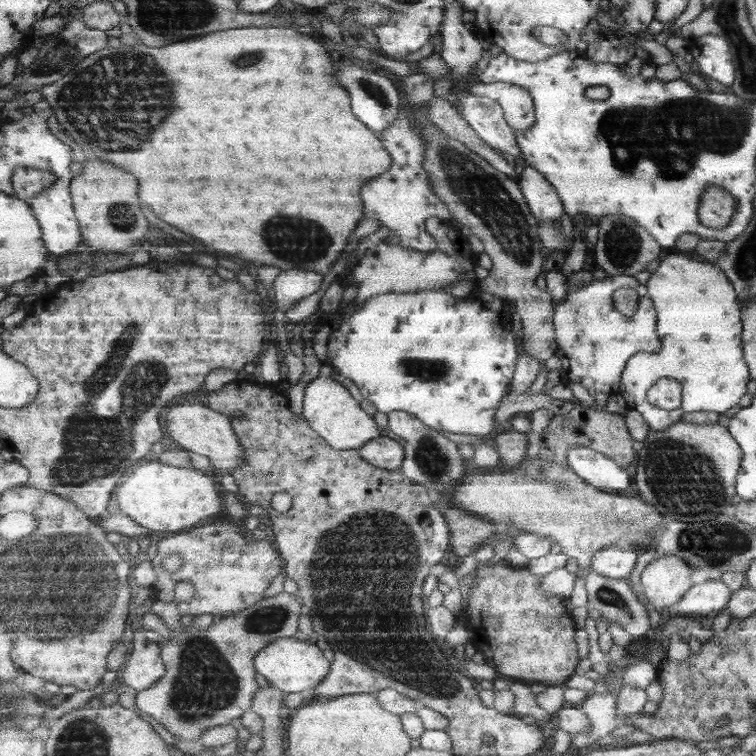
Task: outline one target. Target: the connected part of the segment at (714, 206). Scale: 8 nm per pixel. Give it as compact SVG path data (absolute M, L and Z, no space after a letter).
M706 186L698 202L698 218L706 227L722 229L728 225L730 217L734 216L736 203L736 198L718 186Z

